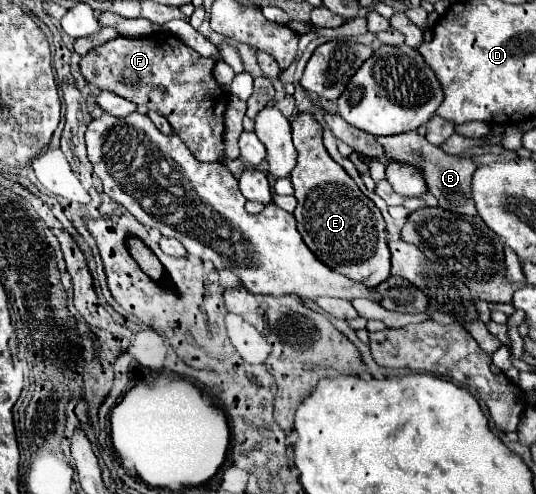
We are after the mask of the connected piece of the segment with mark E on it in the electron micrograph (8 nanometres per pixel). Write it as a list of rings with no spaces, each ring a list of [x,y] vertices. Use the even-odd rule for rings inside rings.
[[[293,115],[291,127],[293,143],[299,153],[297,165],[289,175],[297,199],[293,215],[305,245],[329,269],[343,273],[367,289],[375,289],[389,277],[391,269],[391,253],[387,247],[387,231],[381,211],[359,191],[347,171],[331,159],[321,141],[321,127],[313,115]]]

